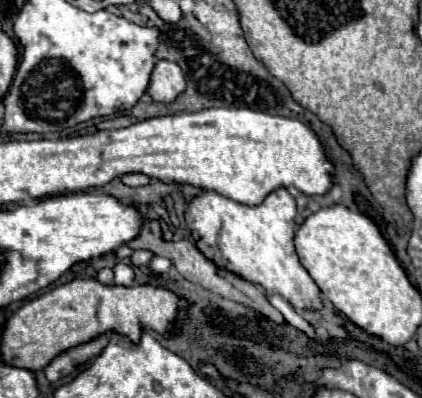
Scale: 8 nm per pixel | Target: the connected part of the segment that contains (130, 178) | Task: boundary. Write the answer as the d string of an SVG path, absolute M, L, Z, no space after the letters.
M130 172L130 174L122 176L122 182L126 186L146 186L146 184L150 184L150 178L146 174L140 174L140 172Z

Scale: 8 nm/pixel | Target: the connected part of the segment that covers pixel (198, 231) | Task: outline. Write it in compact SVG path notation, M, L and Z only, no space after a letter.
M286 188L270 192L258 206L242 206L216 192L204 192L188 202L184 218L198 250L216 266L262 286L270 294L280 294L294 308L322 308L320 290L294 250L296 200Z

